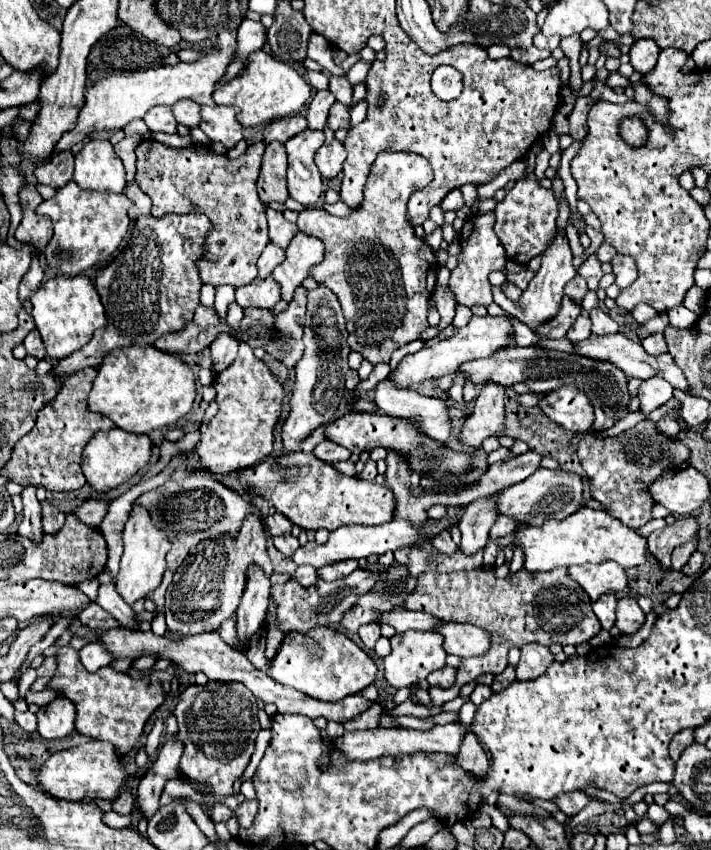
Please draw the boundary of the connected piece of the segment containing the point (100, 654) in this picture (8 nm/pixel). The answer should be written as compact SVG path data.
M95 644L83 646L79 650L79 658L89 672L97 672L99 668L109 666L113 662L113 656L109 656L109 652L105 652L105 648L97 648Z

